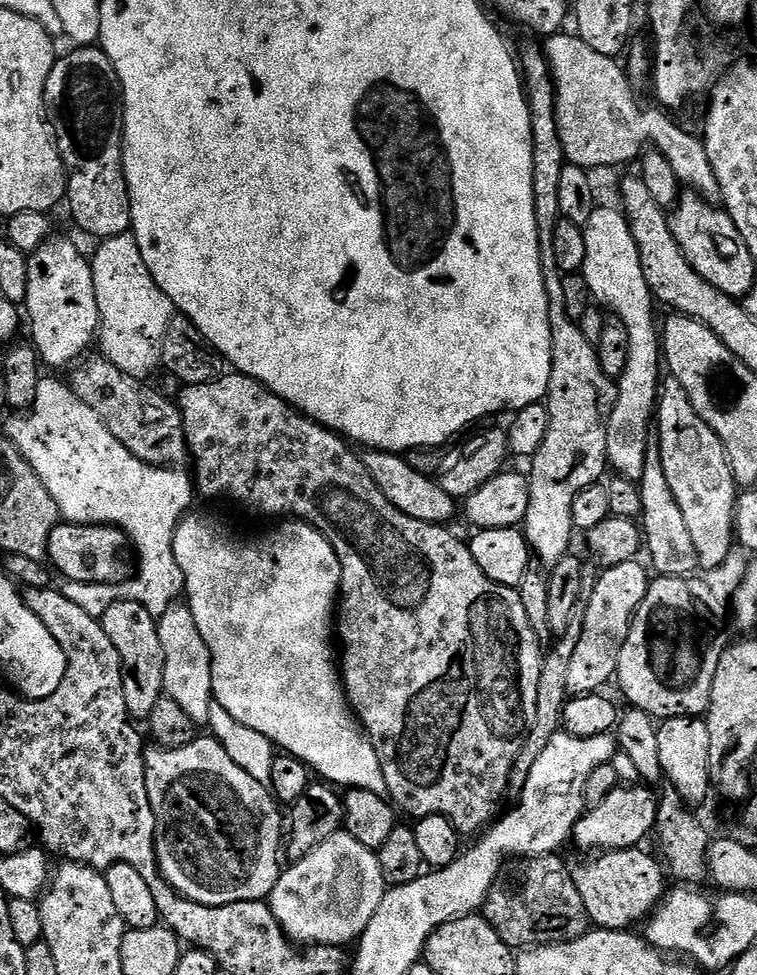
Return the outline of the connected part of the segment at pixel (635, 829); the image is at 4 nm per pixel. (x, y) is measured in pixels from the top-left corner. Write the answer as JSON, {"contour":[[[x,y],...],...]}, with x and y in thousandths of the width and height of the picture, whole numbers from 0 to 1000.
{"contour":[[[820,806],[811,809],[791,827],[775,830],[758,847],[754,865],[762,866],[777,876],[820,874],[824,870],[849,867],[855,857],[863,856],[867,848],[867,826],[869,816],[856,806]]]}

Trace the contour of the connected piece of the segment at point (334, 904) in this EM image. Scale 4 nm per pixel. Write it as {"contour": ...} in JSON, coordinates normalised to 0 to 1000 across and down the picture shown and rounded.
{"contour":[[[450,851],[431,859],[425,868],[410,872],[404,880],[382,885],[371,893],[357,930],[375,957],[392,969],[460,970],[474,965],[483,950],[489,950],[489,942],[494,942],[509,914],[501,877]]]}

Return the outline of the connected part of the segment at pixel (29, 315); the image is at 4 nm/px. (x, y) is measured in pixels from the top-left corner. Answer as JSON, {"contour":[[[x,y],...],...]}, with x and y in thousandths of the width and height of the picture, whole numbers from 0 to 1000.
{"contour":[[[65,245],[49,258],[37,264],[40,277],[40,293],[34,297],[34,328],[42,331],[41,352],[52,362],[59,374],[69,377],[85,377],[89,373],[99,374],[123,356],[129,345],[132,323],[129,322],[129,306],[124,302],[124,285],[122,273],[115,262],[110,263],[90,246]]]}

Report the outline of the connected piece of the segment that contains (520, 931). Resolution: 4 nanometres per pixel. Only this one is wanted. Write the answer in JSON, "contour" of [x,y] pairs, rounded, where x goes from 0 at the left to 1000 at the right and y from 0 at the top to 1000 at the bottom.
{"contour":[[[731,876],[678,881],[667,885],[647,909],[645,919],[639,923],[637,938],[672,972],[691,974],[715,972],[717,968],[746,968],[769,962],[779,955],[779,945],[774,937],[774,929],[769,925],[769,917],[764,917],[764,909],[756,899],[757,891],[749,890],[740,880],[738,877]]]}

